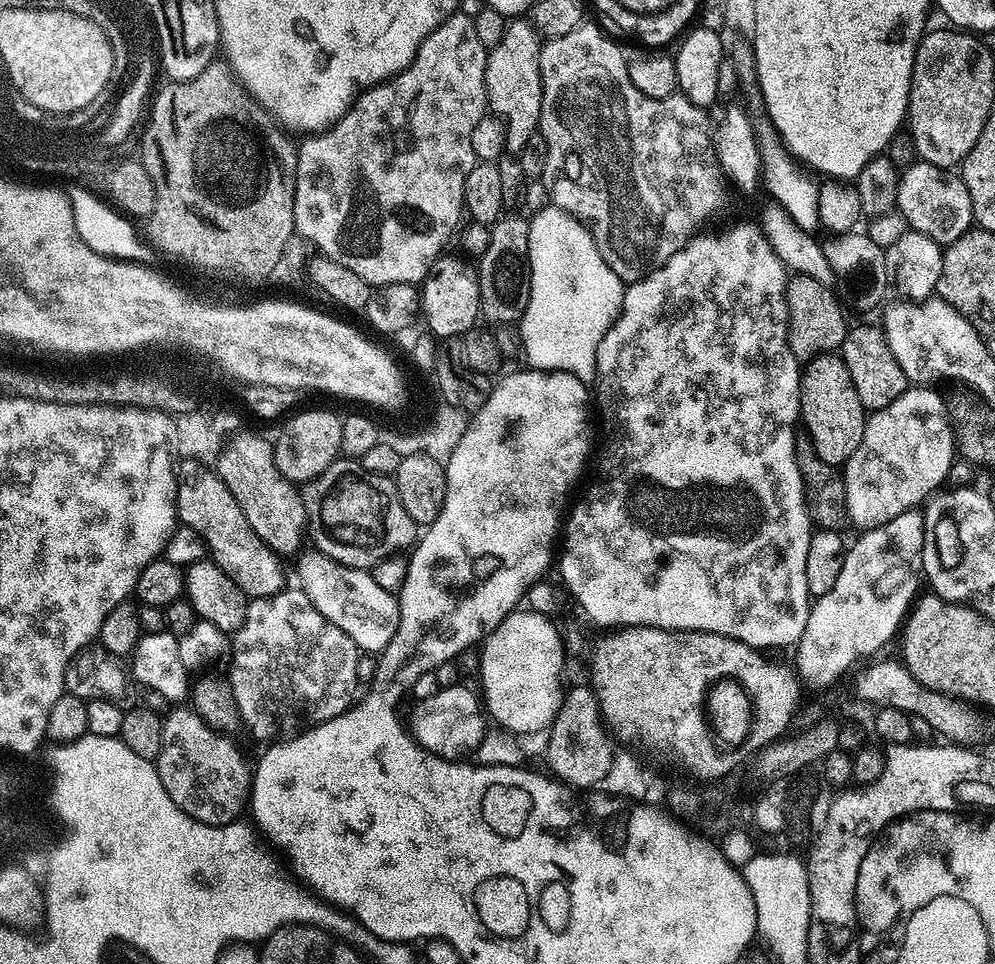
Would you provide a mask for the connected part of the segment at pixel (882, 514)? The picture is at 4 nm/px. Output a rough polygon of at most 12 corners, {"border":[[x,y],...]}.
{"border":[[909,386],[842,465],[848,519],[919,509],[954,459],[945,397]]}

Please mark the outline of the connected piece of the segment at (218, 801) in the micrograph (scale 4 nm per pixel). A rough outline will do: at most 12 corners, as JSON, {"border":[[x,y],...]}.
{"border":[[191,707],[163,717],[155,758],[190,818],[232,824],[252,772]]}

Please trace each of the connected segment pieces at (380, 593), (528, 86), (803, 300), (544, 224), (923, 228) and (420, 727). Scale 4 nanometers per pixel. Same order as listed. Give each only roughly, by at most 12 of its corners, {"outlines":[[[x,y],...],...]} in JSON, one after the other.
{"outlines":[[[301,551],[300,591],[361,653],[379,654],[400,605],[371,571]],[[524,18],[488,53],[488,108],[505,153],[537,135],[541,37]],[[787,277],[788,345],[801,362],[849,330],[828,284]],[[528,220],[523,359],[596,378],[624,281],[588,229]],[[917,162],[899,173],[896,208],[941,246],[973,227],[955,171]],[[441,687],[414,704],[408,732],[447,760],[479,749],[477,696]]]}

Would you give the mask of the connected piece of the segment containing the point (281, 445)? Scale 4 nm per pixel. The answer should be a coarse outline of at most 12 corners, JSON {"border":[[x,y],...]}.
{"border":[[297,411],[274,436],[291,484],[318,478],[341,455],[342,419]]}

